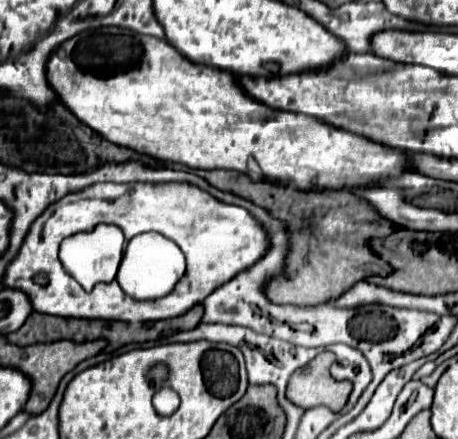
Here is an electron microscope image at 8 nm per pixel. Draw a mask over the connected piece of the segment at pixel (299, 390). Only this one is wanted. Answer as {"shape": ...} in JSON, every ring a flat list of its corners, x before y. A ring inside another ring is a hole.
{"shape":[[330,351,314,357,304,369,292,373,286,389,286,399,302,409,324,405,338,413,352,391,350,381,336,381,330,377,330,365,334,357]]}

